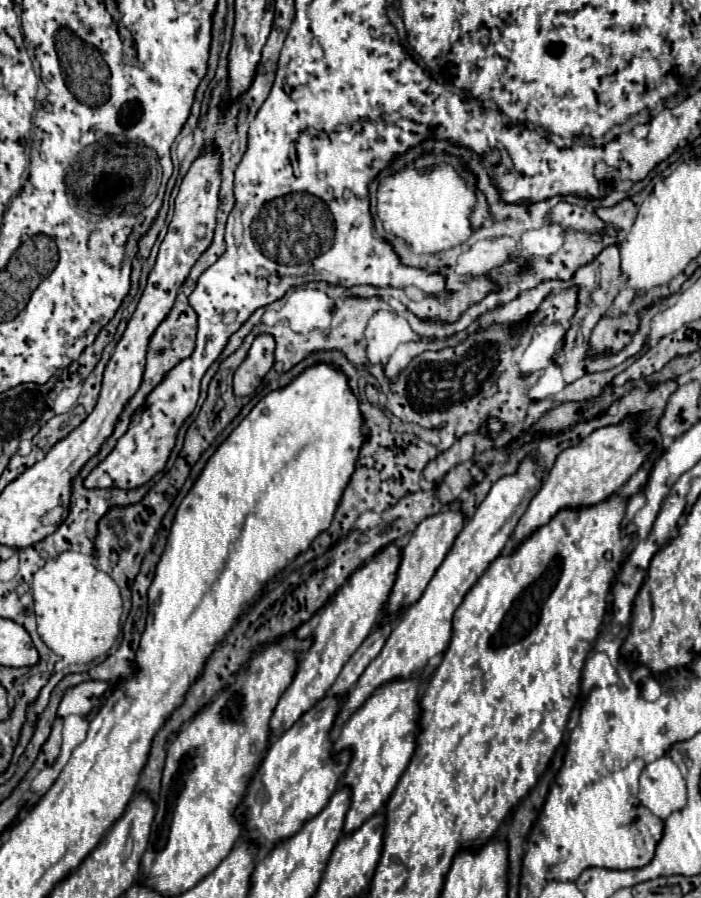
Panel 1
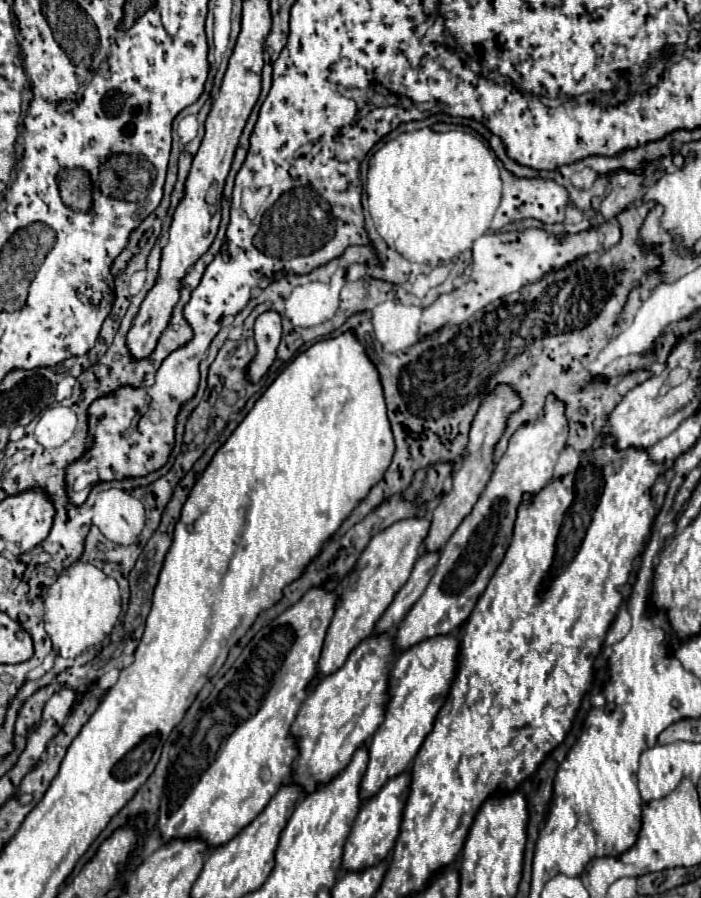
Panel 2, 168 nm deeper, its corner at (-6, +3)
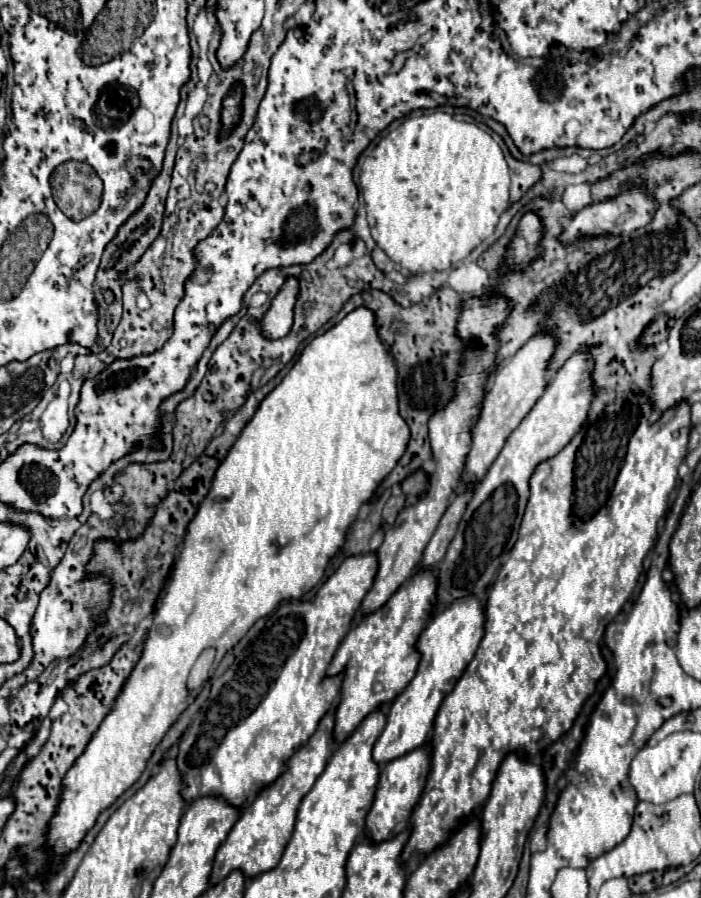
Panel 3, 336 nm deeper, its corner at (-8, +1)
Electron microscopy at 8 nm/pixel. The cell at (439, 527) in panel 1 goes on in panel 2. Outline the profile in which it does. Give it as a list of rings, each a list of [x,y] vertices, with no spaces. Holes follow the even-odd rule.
[[[496,386],[496,390],[490,394],[490,398],[486,398],[474,418],[472,430],[470,430],[470,456],[468,460],[452,474],[452,490],[446,492],[440,500],[440,504],[434,508],[432,512],[432,520],[430,520],[430,530],[428,536],[424,538],[424,552],[440,552],[446,542],[450,540],[450,536],[456,532],[456,528],[460,526],[460,522],[472,512],[474,504],[478,502],[482,490],[486,488],[486,482],[490,480],[492,474],[492,448],[494,444],[500,440],[502,432],[504,432],[504,424],[506,418],[518,410],[520,406],[520,398],[508,388],[508,386]]]

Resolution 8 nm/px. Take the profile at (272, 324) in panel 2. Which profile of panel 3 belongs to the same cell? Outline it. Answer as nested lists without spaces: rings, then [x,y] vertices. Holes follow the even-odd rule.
[[[288,276],[280,292],[274,296],[272,306],[262,318],[262,332],[268,338],[284,338],[292,330],[294,322],[294,304],[300,292],[296,276]]]

